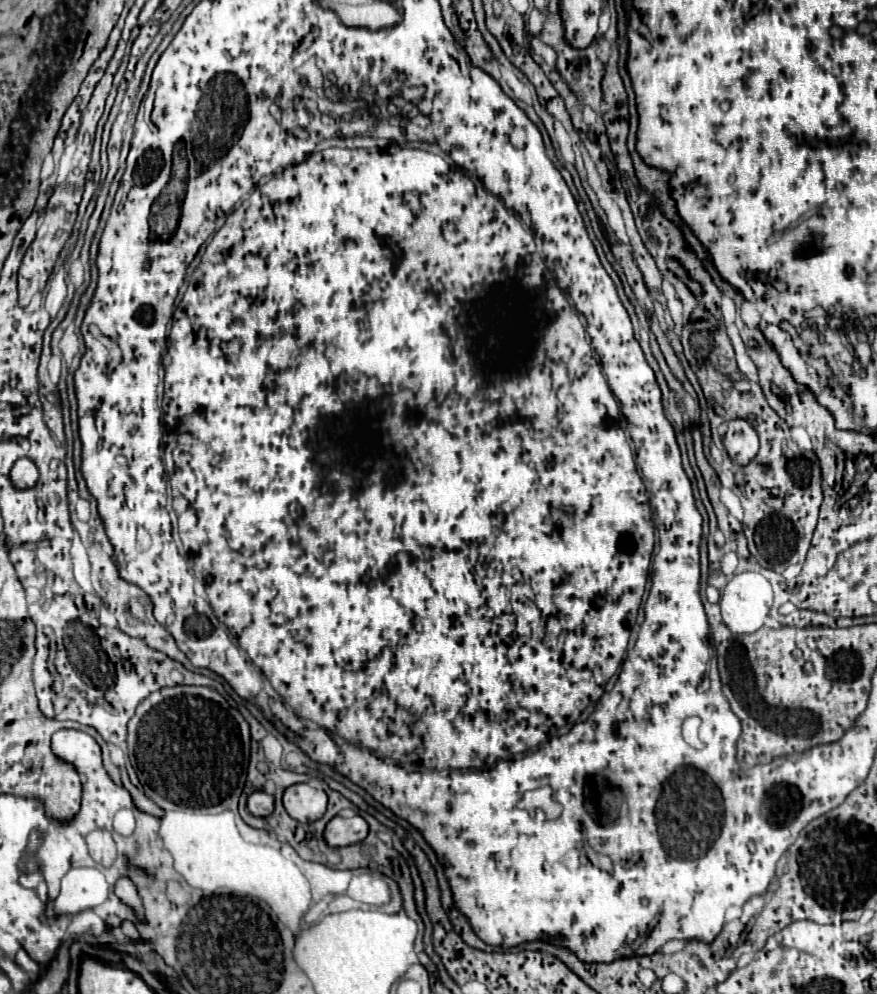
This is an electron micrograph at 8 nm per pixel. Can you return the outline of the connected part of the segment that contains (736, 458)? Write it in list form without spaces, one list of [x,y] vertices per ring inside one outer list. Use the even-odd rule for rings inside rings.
[[[742,420],[728,422],[728,432],[724,438],[724,448],[734,464],[746,466],[758,452],[758,434],[756,430]]]

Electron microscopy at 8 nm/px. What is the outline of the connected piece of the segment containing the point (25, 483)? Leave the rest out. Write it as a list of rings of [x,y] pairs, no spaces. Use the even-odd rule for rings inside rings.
[[[18,458],[10,470],[10,484],[18,490],[32,488],[38,480],[38,468],[30,458]]]

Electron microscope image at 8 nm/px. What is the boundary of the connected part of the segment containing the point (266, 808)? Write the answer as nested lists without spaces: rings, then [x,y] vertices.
[[[254,792],[248,796],[248,812],[260,818],[270,816],[274,810],[274,798],[268,792]]]

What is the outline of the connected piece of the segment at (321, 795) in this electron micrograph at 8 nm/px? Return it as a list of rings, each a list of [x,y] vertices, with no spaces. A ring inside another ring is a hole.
[[[294,784],[284,790],[282,802],[290,818],[300,824],[306,824],[322,818],[322,814],[326,812],[328,796],[324,790],[316,790],[308,784]]]

